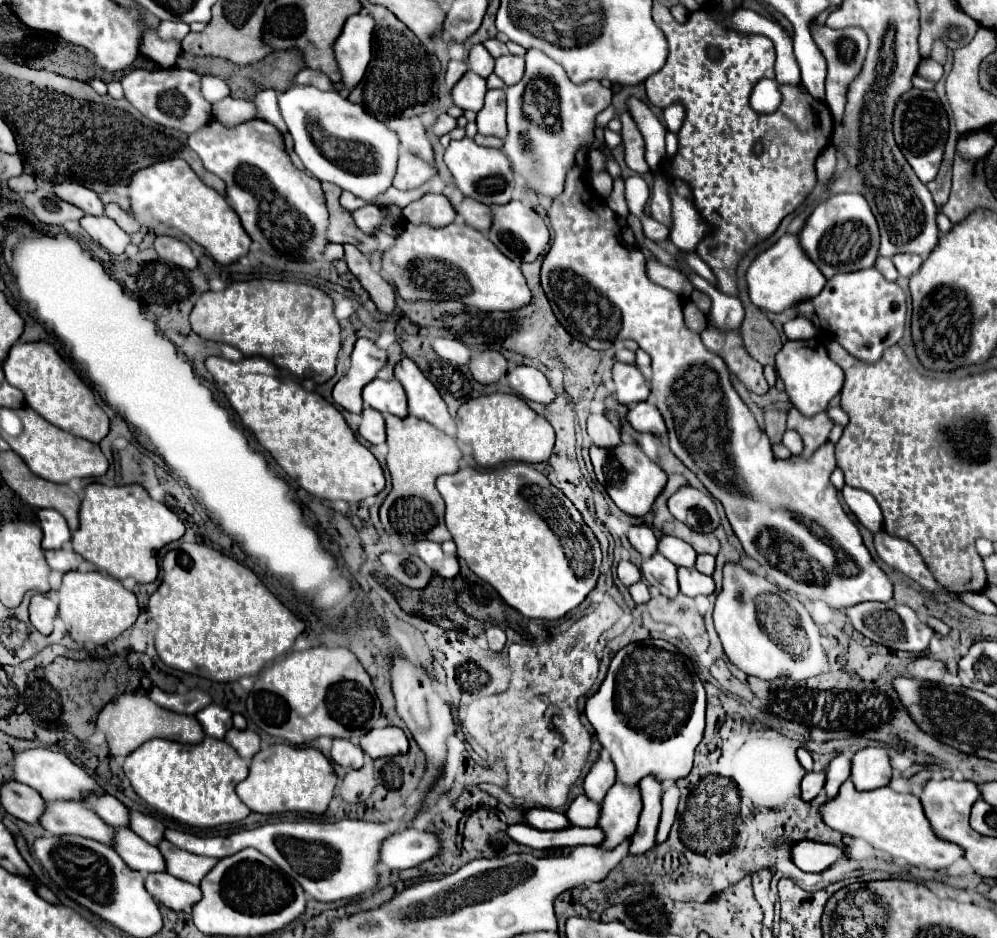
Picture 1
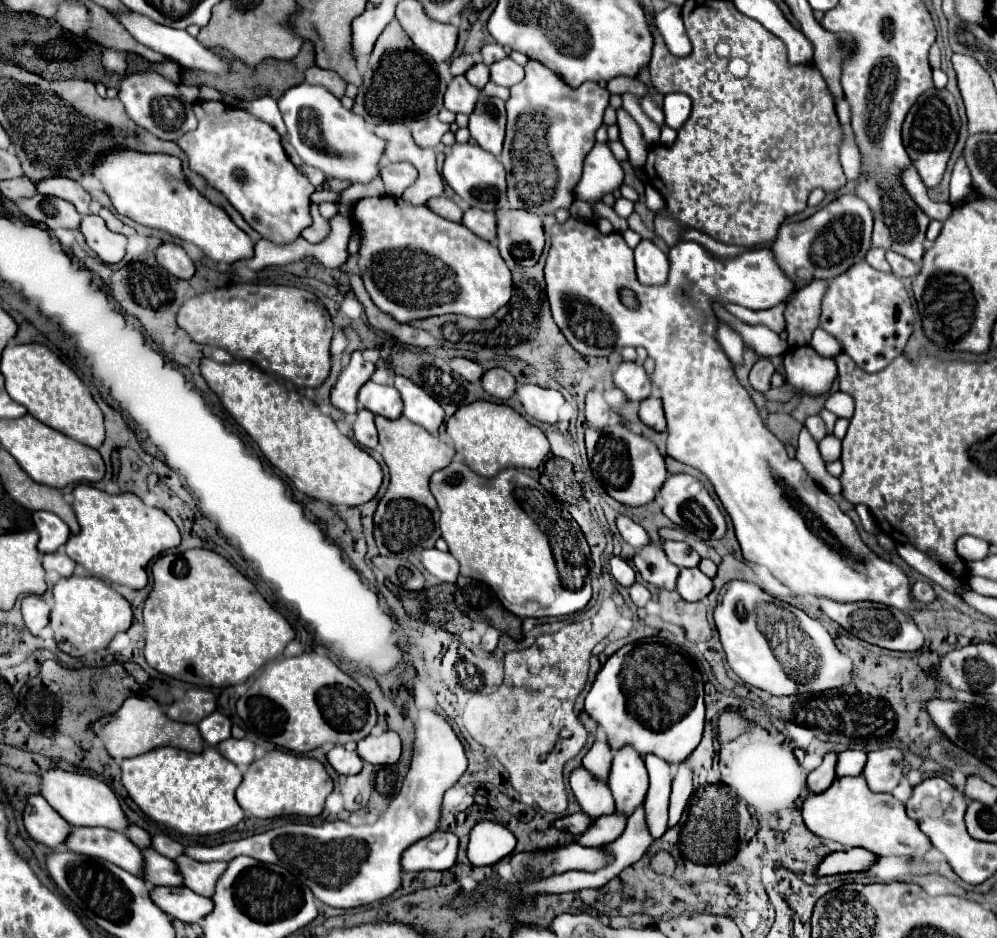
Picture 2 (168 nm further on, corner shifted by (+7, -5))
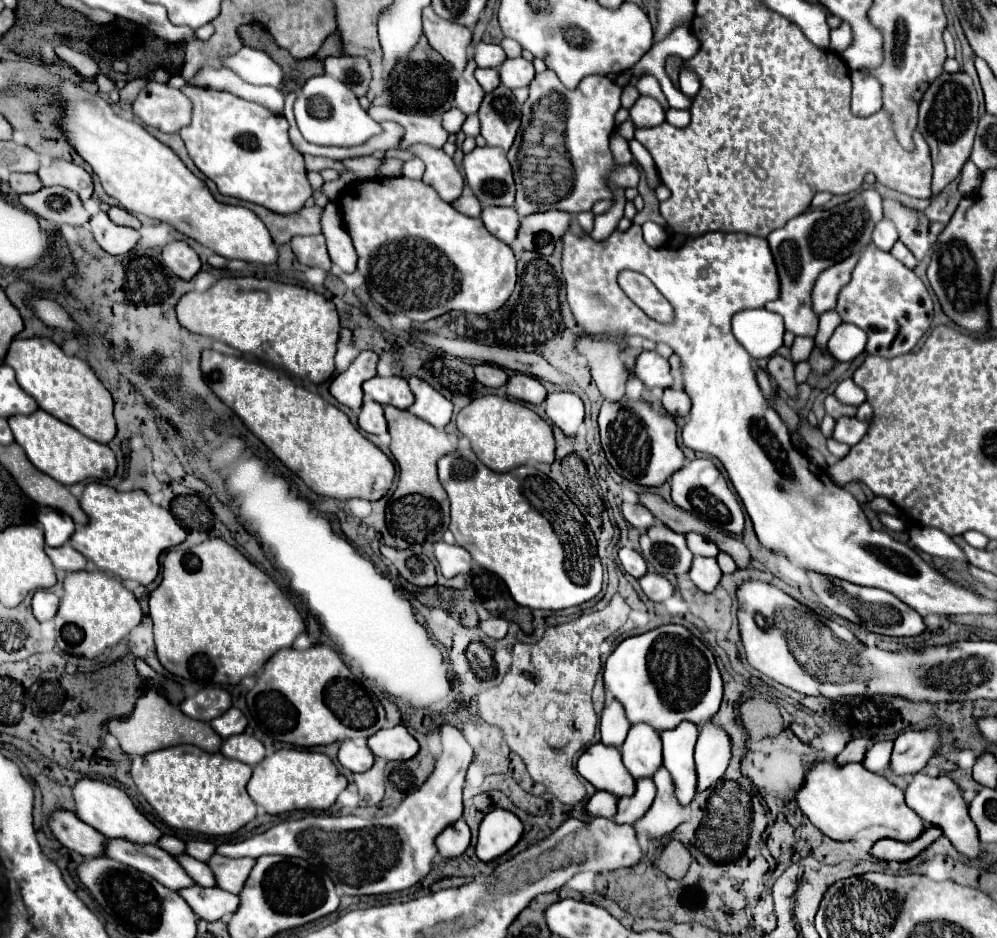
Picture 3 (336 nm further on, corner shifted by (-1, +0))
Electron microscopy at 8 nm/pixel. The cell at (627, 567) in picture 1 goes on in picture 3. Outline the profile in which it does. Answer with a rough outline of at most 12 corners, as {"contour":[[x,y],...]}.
{"contour":[[620,548],[622,568],[642,578],[646,574],[646,560],[634,548]]}

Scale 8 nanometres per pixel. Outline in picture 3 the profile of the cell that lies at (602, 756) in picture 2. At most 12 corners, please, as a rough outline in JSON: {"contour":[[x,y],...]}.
{"contour":[[608,698],[602,716],[602,744],[620,746],[630,722],[624,706]]}

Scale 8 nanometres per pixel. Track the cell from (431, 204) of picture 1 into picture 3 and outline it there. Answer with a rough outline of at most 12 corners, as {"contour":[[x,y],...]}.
{"contour":[[460,196],[452,206],[466,216],[482,212],[476,196]]}

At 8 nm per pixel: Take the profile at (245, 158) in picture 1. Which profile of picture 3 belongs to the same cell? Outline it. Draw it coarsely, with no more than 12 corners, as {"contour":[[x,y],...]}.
{"contour":[[214,88],[180,136],[222,194],[292,214],[312,196],[288,122]]}

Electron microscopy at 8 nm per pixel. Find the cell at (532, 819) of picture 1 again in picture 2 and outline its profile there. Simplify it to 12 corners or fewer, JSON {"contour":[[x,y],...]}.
{"contour":[[584,813],[556,819],[552,825],[572,835],[584,833],[592,819]]}

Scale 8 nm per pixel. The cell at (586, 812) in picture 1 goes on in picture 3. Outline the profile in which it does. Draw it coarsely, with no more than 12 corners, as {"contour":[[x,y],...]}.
{"contour":[[592,744],[578,772],[596,786],[632,796],[636,780],[624,768],[620,748]]}

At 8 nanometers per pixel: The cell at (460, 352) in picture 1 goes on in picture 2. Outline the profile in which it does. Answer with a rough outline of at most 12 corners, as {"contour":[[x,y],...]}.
{"contour":[[466,357],[450,359],[454,373],[480,381],[484,369]]}

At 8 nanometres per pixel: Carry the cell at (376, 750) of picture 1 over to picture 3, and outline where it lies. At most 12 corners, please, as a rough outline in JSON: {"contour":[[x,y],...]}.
{"contour":[[404,726],[378,730],[368,748],[384,760],[410,760],[418,742]]}

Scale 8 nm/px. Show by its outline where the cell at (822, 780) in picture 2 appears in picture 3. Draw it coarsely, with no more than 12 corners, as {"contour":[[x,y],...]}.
{"contour":[[856,738],[846,744],[838,764],[862,762],[870,740]]}

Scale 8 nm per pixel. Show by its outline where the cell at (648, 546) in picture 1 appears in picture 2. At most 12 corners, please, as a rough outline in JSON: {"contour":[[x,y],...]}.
{"contour":[[618,515],[622,539],[636,551],[650,543],[638,523],[630,517]]}

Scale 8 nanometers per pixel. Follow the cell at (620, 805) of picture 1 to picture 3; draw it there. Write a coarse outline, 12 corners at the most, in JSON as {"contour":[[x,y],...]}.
{"contour":[[632,724],[622,760],[634,780],[662,766],[660,734]]}

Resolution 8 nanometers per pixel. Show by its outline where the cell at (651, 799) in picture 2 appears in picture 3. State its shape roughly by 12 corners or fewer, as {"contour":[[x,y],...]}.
{"contour":[[680,722],[662,732],[664,766],[676,796],[696,796],[694,744],[700,728]]}

